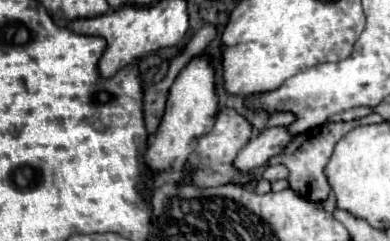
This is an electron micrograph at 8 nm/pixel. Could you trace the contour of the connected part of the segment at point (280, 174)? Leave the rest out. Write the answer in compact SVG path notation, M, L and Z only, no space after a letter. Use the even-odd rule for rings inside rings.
M276 165L276 167L268 167L266 171L264 171L264 175L262 175L264 179L268 179L270 183L274 183L274 181L278 181L278 179L286 179L288 177L288 169L284 167L284 165Z

